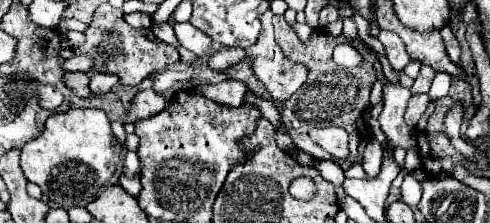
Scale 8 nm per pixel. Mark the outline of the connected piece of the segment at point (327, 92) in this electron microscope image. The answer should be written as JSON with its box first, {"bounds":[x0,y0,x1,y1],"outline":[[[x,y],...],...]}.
{"bounds":[273,16,377,171],"outline":[[[273,16],[273,24],[275,24],[275,40],[277,44],[281,46],[283,54],[291,60],[291,62],[299,62],[299,64],[305,64],[307,70],[309,70],[309,78],[307,82],[303,84],[303,88],[299,88],[299,92],[295,92],[289,100],[285,102],[275,102],[279,112],[281,112],[281,118],[285,120],[287,124],[287,130],[297,146],[297,126],[301,126],[303,132],[309,132],[311,128],[317,128],[317,126],[341,126],[347,130],[349,134],[349,148],[351,148],[351,154],[349,158],[344,161],[336,161],[340,167],[345,171],[350,164],[361,164],[363,160],[363,150],[365,150],[365,132],[363,132],[363,110],[369,106],[369,92],[377,80],[375,76],[375,62],[377,62],[377,56],[371,54],[367,56],[367,66],[361,66],[361,68],[355,68],[355,70],[347,70],[347,68],[341,68],[333,62],[333,48],[339,44],[339,42],[345,42],[347,38],[343,34],[339,36],[333,36],[325,30],[317,30],[311,38],[309,44],[301,44],[297,34],[291,30],[291,26],[285,22],[283,16]]]}

